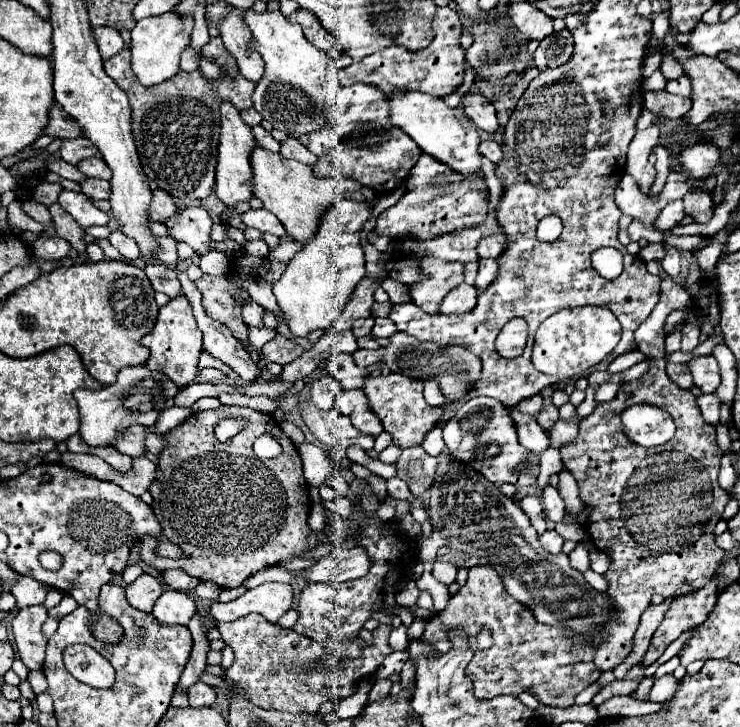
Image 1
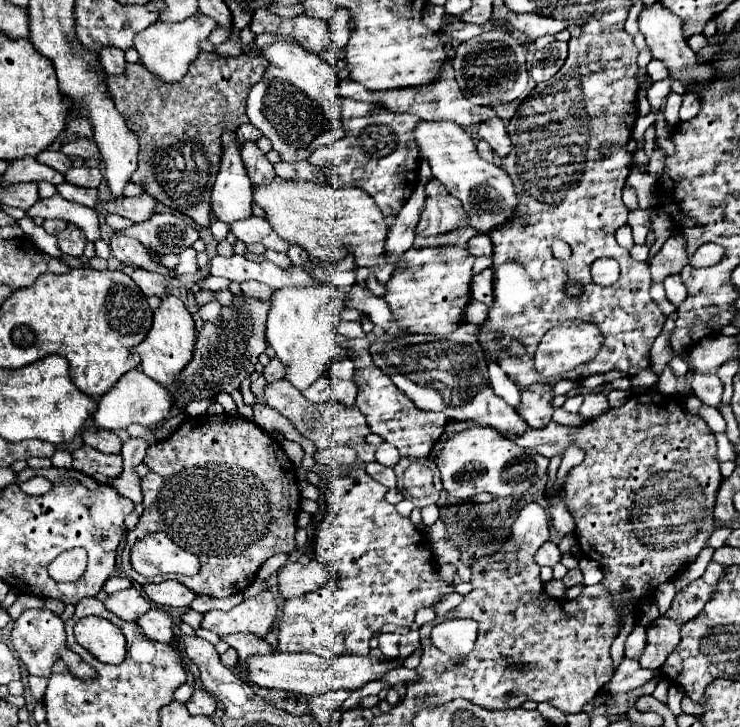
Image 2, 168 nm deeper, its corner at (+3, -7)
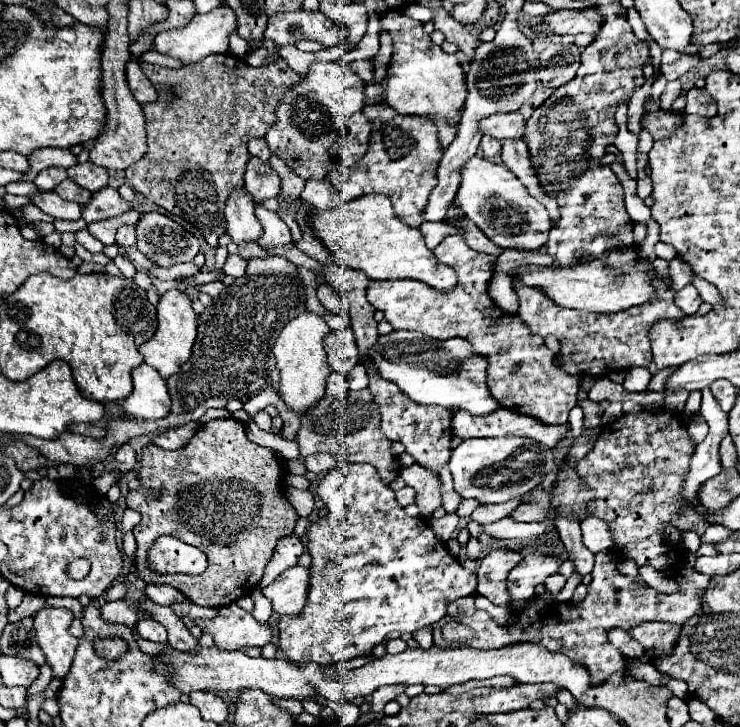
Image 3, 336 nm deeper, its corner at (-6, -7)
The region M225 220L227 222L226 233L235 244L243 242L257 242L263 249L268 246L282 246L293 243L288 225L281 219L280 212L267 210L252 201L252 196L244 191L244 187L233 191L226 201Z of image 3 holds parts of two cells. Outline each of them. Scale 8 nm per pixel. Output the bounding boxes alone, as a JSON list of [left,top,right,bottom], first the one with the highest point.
[[225,187,263,244],[255,205,293,249]]

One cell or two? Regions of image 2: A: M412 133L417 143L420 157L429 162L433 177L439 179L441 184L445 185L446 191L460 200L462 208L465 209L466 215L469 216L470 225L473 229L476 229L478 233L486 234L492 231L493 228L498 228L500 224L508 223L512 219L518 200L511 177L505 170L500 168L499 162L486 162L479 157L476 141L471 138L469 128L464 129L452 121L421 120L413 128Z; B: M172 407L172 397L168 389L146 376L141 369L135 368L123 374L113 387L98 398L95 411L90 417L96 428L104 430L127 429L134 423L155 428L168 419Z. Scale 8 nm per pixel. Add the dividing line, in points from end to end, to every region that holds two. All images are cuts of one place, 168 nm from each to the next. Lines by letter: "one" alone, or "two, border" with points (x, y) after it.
A: one
B: one

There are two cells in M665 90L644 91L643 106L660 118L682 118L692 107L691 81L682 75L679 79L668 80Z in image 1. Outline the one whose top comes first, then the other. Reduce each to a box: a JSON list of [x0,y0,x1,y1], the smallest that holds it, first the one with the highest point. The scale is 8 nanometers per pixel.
[[665,75,691,98],[643,90,692,120]]

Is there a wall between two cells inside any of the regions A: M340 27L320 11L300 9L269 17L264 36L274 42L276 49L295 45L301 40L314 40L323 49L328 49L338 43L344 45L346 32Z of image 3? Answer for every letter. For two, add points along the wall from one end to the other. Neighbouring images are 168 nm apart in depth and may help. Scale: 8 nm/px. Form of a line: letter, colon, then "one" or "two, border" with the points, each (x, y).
A: one

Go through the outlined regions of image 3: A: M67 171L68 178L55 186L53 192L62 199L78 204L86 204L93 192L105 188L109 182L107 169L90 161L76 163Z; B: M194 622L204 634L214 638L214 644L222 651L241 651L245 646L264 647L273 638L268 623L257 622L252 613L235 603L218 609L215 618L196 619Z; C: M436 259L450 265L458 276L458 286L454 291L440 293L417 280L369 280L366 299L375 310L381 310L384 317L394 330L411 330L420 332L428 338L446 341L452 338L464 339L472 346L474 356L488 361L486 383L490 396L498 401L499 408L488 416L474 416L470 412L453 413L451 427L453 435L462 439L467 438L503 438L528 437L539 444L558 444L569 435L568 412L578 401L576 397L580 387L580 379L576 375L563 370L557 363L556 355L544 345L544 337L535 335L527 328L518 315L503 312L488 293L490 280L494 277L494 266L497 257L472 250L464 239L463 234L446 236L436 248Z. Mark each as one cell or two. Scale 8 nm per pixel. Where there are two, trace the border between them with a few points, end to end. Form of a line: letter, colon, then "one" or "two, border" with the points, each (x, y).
A: two, border (68, 177), (80, 185), (91, 193)
B: one
C: two, border (499, 406), (508, 407), (525, 415), (532, 415), (544, 423), (567, 425)

